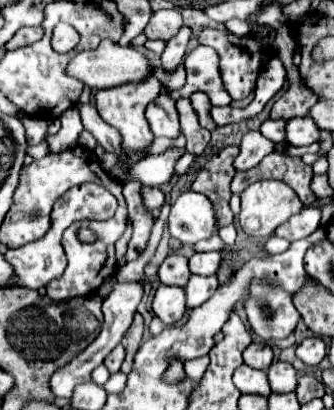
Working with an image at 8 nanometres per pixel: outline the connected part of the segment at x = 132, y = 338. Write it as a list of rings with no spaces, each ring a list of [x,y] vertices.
[[[137,313],[135,319],[133,319],[133,323],[131,323],[131,327],[129,327],[129,331],[127,331],[127,335],[123,335],[123,341],[121,341],[123,347],[125,347],[125,351],[127,351],[127,357],[125,357],[123,367],[121,367],[123,373],[131,371],[133,357],[135,357],[139,345],[141,345],[141,337],[143,337],[143,317]]]

